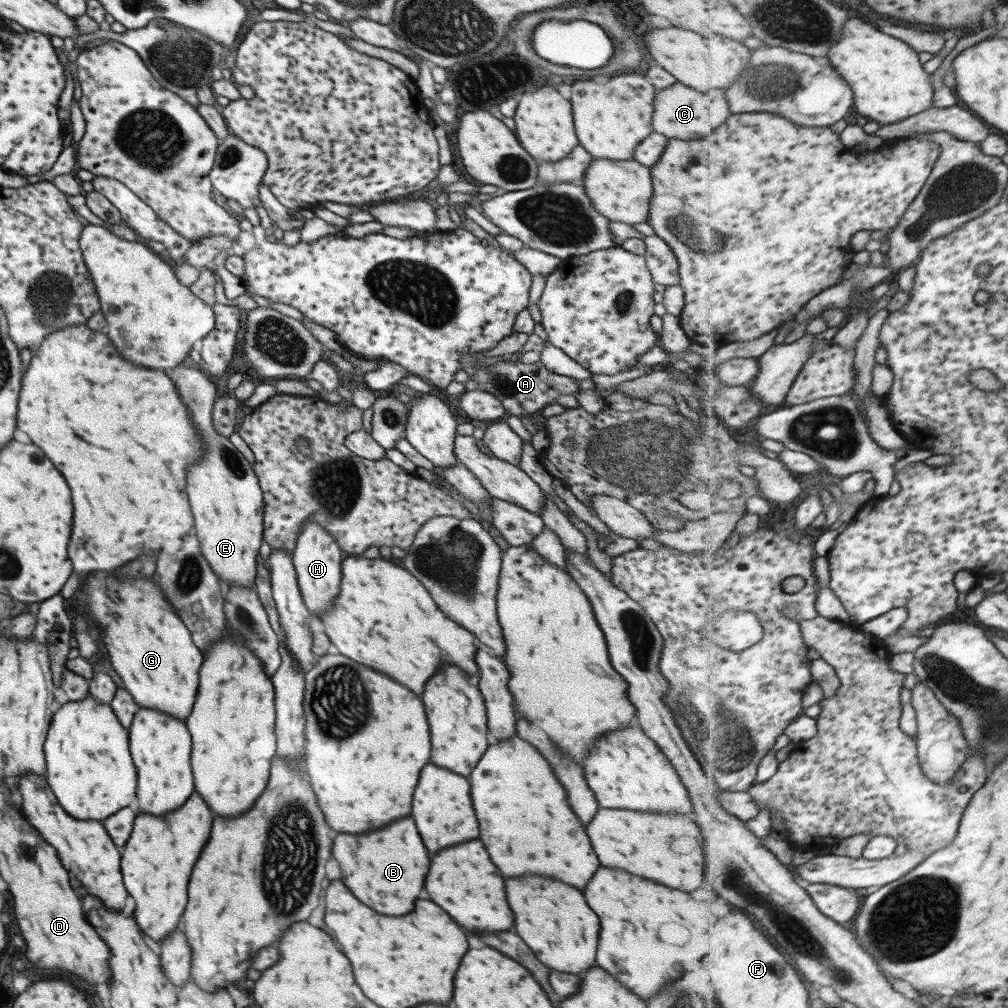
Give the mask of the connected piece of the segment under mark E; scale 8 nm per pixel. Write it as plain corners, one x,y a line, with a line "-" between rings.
177,366
179,378
175,382
177,394
181,396
185,408
189,408
191,420
203,436
205,456
197,462
189,474
185,492
189,498
189,506
193,517
193,530
199,542
201,556
209,564
211,572
217,576
219,584
243,586
252,588
255,579
256,560
261,546
262,521
262,492
252,466
245,461
241,453
233,447
229,439
219,436
211,426
211,411
215,400
215,384
209,375
203,376
199,370

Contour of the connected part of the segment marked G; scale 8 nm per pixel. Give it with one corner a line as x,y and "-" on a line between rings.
89,576
83,584
87,586
87,598
83,592
76,594
83,600
79,611
87,615
88,624
99,627
101,644
107,650
111,668
135,704
185,722
195,700
203,654
193,644
189,630
179,620
173,606
165,600
159,588
151,586
151,580
145,578
127,584

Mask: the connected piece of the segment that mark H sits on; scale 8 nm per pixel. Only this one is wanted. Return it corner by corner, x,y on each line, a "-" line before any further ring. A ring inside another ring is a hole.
309,522
297,534
295,548
291,554
297,586
305,608
313,614
313,617
325,614
331,608
333,598
339,594
339,582
341,581
341,549
337,546
335,538
329,536
323,530
323,526
319,526
317,522

